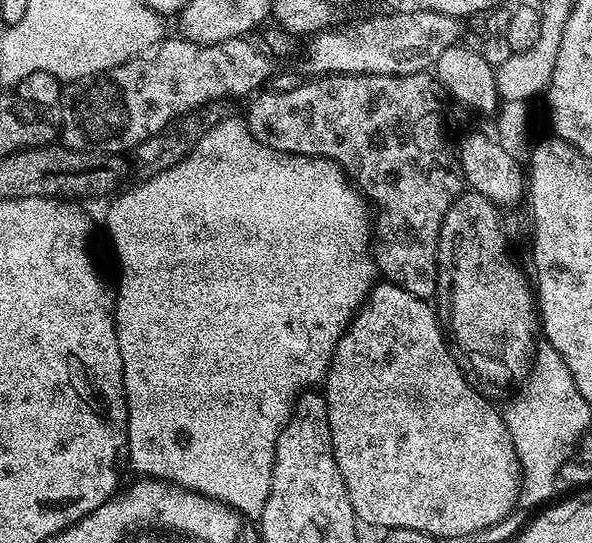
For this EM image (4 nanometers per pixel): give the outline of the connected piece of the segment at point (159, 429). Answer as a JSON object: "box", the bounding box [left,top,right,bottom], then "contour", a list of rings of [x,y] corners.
{"box":[108,118,378,517],"contour":[[[221,118],[219,123],[206,133],[206,137],[198,143],[178,165],[156,174],[154,178],[143,180],[138,185],[120,197],[115,196],[108,207],[108,235],[112,238],[112,247],[116,250],[116,259],[120,262],[120,284],[115,284],[116,296],[116,340],[118,349],[122,353],[122,373],[124,374],[124,396],[128,402],[128,446],[126,448],[127,462],[132,462],[132,467],[140,477],[150,479],[162,479],[165,483],[175,483],[177,487],[185,487],[188,491],[197,491],[199,495],[205,495],[208,499],[217,499],[234,511],[240,512],[245,517],[259,516],[260,510],[266,505],[266,497],[270,493],[270,481],[274,469],[274,453],[276,442],[282,433],[282,429],[292,416],[292,408],[305,389],[312,389],[315,385],[323,384],[328,367],[332,363],[332,354],[336,348],[336,342],[344,336],[344,331],[351,323],[353,315],[364,306],[368,292],[372,290],[378,279],[376,260],[370,254],[370,207],[363,194],[350,182],[347,175],[340,170],[339,164],[330,159],[314,158],[311,155],[288,154],[285,151],[274,150],[264,146],[253,137],[247,124],[240,118]]]}

